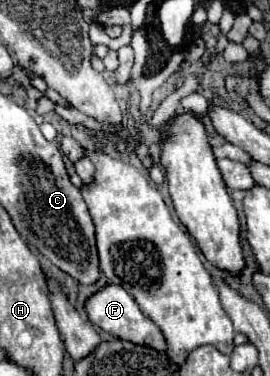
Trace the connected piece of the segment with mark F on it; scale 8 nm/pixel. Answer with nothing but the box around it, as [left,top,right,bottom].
[85,285,167,351]

